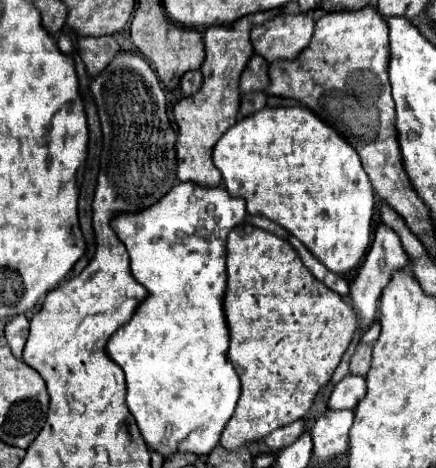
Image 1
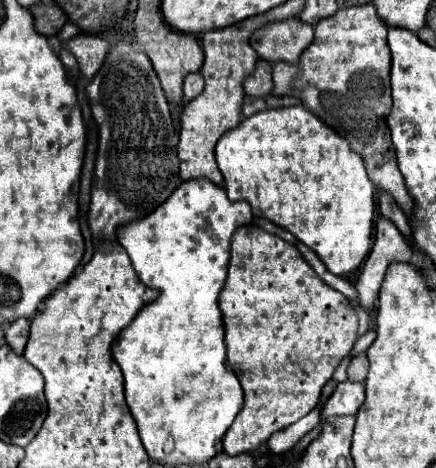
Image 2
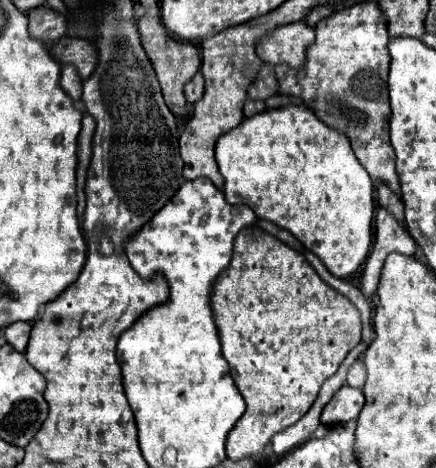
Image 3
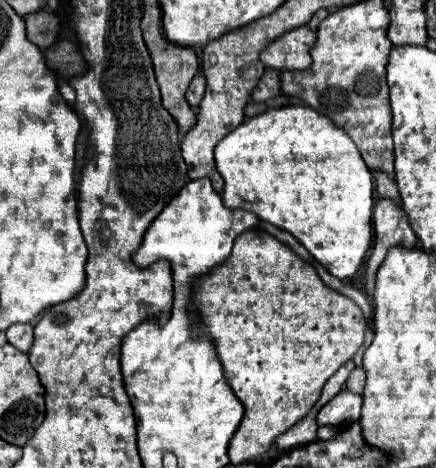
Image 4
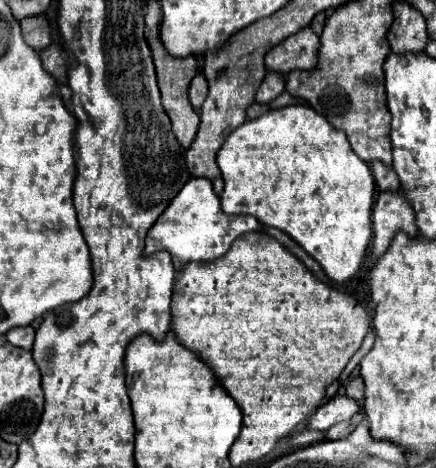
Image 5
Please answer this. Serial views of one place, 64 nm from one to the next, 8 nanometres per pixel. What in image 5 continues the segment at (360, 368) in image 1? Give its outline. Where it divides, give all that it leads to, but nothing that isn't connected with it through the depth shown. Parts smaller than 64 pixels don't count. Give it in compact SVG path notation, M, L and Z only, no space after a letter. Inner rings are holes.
M354 374L344 388L346 388L346 394L348 394L350 398L360 400L360 402L364 400L364 382L362 382L362 376L360 376L360 374Z

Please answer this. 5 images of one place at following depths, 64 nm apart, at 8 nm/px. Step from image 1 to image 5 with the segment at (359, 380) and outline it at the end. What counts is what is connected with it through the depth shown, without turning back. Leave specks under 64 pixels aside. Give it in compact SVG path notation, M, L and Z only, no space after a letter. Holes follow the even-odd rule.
M338 394L334 398L330 398L328 402L324 402L310 418L308 426L314 430L328 430L330 426L342 422L342 420L350 420L352 416L356 416L360 412L360 402L346 396L346 394Z

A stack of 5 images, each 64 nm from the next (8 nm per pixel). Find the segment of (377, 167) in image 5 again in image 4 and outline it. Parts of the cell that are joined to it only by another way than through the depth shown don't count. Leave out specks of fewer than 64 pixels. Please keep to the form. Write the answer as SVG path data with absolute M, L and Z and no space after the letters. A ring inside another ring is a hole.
M376 172L374 180L376 180L376 192L378 192L378 196L380 196L380 198L388 198L388 200L392 200L394 204L400 206L400 194L398 194L396 182L394 182L390 176L382 174L382 172Z

